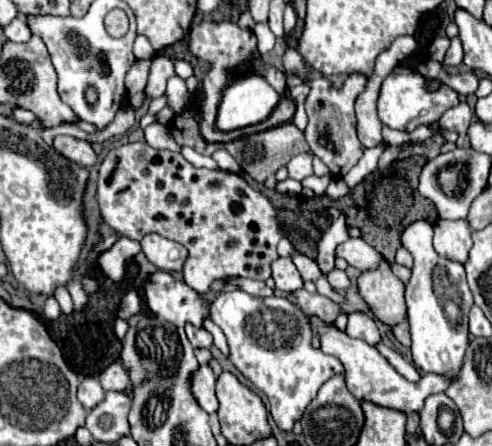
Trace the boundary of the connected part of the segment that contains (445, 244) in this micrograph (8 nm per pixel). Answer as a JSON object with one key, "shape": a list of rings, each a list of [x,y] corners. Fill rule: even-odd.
{"shape":[[[439,220],[435,224],[433,246],[441,256],[465,262],[469,248],[473,246],[469,222],[467,220]]]}

